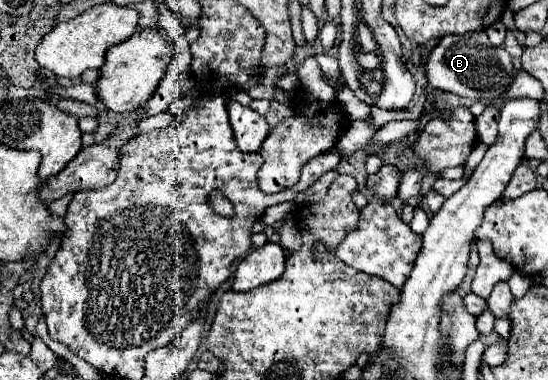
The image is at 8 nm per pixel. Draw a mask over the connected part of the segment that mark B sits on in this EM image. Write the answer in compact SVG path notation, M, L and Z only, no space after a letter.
M475 31L469 35L445 35L427 59L427 79L431 87L473 101L491 101L493 97L499 97L511 81L511 71L513 65L509 53L491 45L485 31Z

